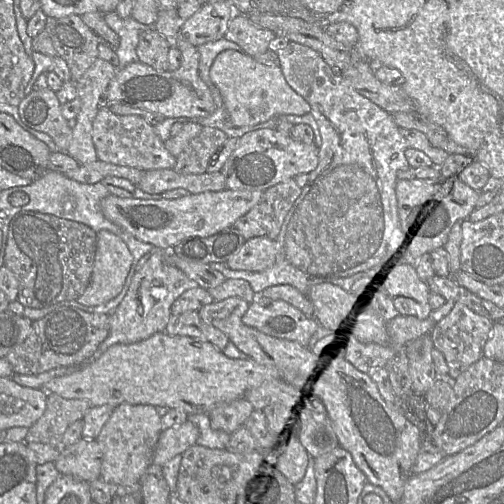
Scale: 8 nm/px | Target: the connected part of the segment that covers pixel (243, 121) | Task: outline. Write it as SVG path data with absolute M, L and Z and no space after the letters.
M221 52L210 68L210 79L222 95L233 127L254 126L279 115L304 115L311 111L309 103L289 86L279 65L259 63L244 52Z

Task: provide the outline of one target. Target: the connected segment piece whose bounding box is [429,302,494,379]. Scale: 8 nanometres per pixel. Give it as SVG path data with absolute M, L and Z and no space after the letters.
M456 302L452 311L436 323L429 334L434 348L439 350L445 357L450 378L456 379L472 364L485 357L484 347L491 335L493 325L492 320L475 313L460 302Z

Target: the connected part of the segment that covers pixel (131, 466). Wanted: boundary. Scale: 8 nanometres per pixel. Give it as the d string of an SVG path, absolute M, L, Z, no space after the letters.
M120 404L95 439L102 450L100 478L119 487L139 486L140 480L152 463L161 430L161 417L155 406Z

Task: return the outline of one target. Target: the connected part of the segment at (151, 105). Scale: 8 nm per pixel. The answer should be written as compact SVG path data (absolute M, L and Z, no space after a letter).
M181 31L177 47L182 54L182 63L175 71L158 71L141 61L117 69L105 92L104 104L125 103L161 114L165 118L199 119L212 114L215 103L208 86L199 76L200 54L197 47L183 38Z

